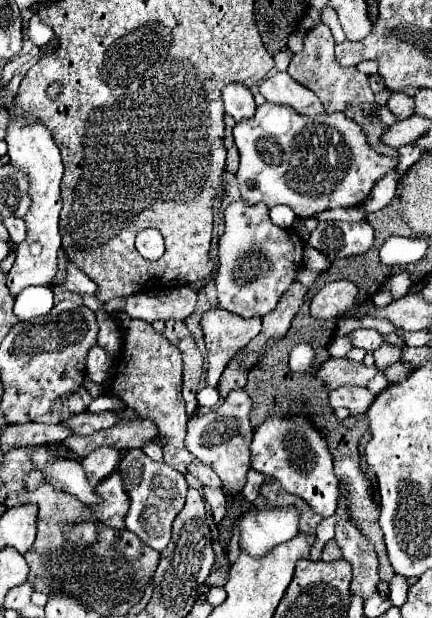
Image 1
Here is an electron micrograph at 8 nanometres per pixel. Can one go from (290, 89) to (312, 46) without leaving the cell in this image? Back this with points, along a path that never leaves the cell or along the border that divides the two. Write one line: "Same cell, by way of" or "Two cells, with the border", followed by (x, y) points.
Two cells, with the border (287, 72), (295, 81), (298, 81), (315, 95), (319, 96), (325, 112)

